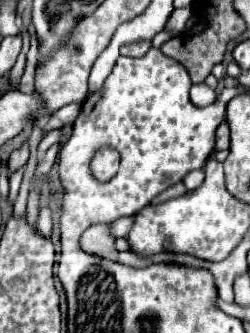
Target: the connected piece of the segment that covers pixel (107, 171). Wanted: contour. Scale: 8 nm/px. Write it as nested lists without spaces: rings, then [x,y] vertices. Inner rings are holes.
[[[103,147],[93,155],[91,173],[97,181],[105,183],[113,177],[113,169],[119,169],[119,153],[113,147]]]

